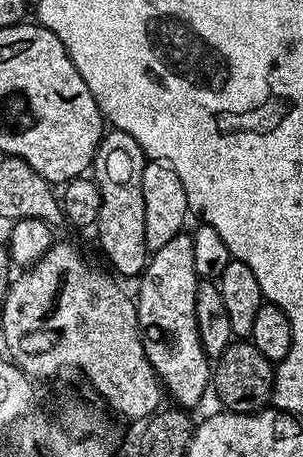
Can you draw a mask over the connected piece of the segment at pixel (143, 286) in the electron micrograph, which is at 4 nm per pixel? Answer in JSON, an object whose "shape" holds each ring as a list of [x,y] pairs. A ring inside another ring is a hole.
{"shape":[[[184,231],[169,239],[165,247],[156,249],[150,254],[147,265],[137,281],[139,297],[134,298],[145,355],[153,371],[159,376],[159,384],[163,386],[166,396],[172,397],[175,400],[172,402],[179,407],[197,404],[202,399],[203,392],[206,389],[208,392],[209,382],[213,377],[213,365],[201,347],[201,335],[197,331],[195,318],[195,300],[200,280],[193,267],[193,239],[190,232]]]}

